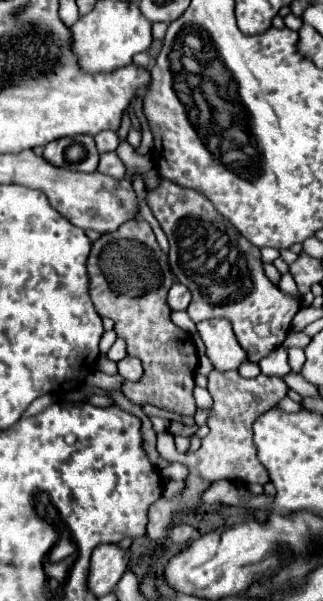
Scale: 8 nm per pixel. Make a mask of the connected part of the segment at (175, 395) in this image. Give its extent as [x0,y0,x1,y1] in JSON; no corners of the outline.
[86,220,198,416]

